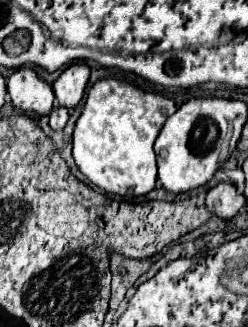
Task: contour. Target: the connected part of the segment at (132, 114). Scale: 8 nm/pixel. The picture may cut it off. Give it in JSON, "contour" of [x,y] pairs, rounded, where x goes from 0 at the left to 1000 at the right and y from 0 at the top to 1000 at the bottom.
{"contour":[[[411,242],[395,248],[347,297],[347,321],[331,333],[331,352],[306,370],[298,388],[298,450],[290,480],[315,505],[315,517],[427,590],[492,596],[492,602],[556,602],[589,596],[629,572],[629,474],[621,474],[621,431],[669,376],[669,364],[710,339],[710,321],[694,303],[669,303],[661,291],[589,284],[508,248],[476,242]]]}

